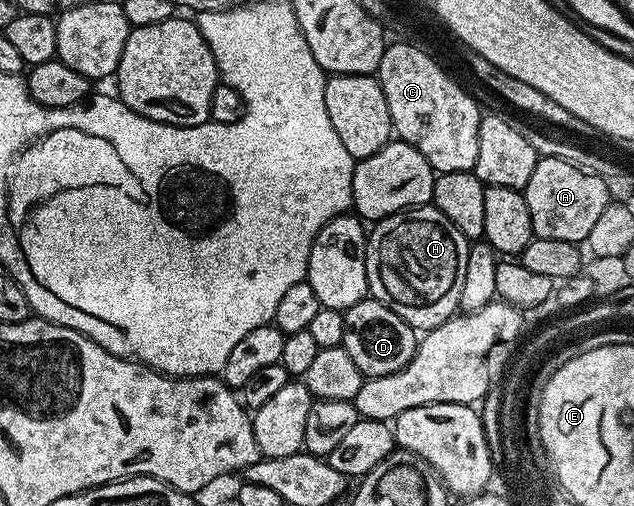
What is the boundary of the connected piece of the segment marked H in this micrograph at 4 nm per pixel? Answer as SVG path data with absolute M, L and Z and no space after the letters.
M433 206L407 208L405 212L397 212L391 216L386 216L384 219L377 221L369 229L366 238L366 273L368 274L369 295L384 306L388 306L388 310L395 312L401 320L408 322L411 328L417 330L419 333L425 334L431 332L436 326L448 322L459 311L460 290L464 286L464 270L468 266L468 250L470 246L471 241L467 240L464 234L460 234L460 230L456 230L456 226L452 226L452 222L448 222L448 218L444 218L444 214L439 208Z

